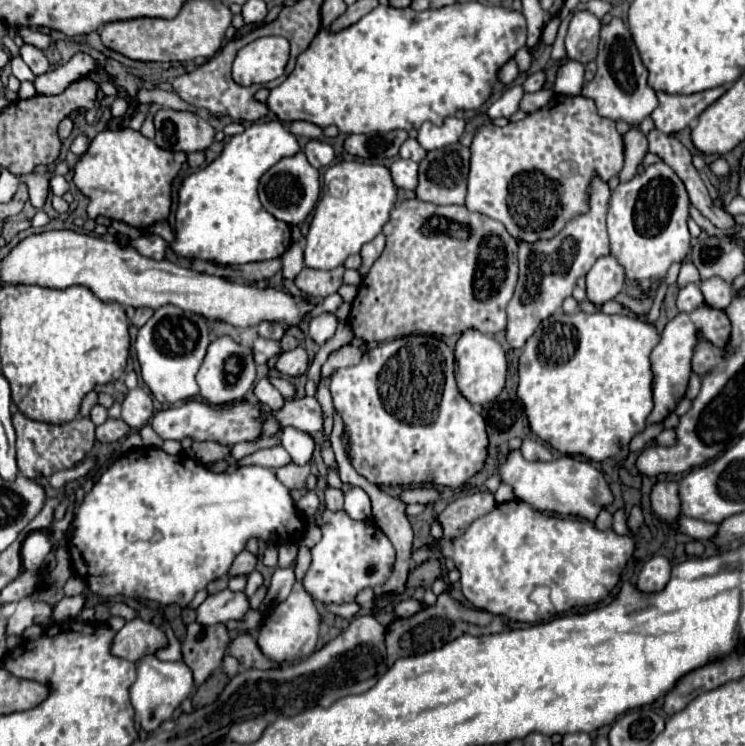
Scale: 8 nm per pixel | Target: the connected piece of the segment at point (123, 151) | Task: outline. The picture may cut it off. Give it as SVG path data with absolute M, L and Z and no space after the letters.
M103 130L93 138L89 150L77 160L73 168L73 182L89 198L89 218L95 220L97 216L107 216L147 230L169 216L171 182L185 160L187 154L161 150L153 140L145 138L137 130Z

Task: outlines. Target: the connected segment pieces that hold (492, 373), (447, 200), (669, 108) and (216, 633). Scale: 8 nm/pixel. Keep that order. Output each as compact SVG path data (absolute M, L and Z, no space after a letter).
M465 330L455 344L455 378L459 392L473 404L487 404L505 388L505 350L491 336L479 330Z
M461 142L449 144L439 150L431 150L423 158L423 164L419 164L419 184L415 196L431 204L465 204L467 174L469 174L469 148L465 148Z
M717 86L689 96L671 96L665 92L657 92L659 106L651 114L651 118L655 120L655 128L663 134L675 134L689 127L689 124L725 90L727 86Z
M197 622L187 624L187 636L181 644L183 662L193 670L195 686L203 684L207 676L221 666L227 652L229 632L225 624L201 626Z

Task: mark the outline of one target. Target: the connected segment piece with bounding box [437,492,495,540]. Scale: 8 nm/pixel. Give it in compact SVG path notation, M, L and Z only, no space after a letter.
M475 492L451 502L443 512L437 514L437 522L443 528L443 536L447 540L453 540L461 536L471 526L471 522L485 516L493 508L495 498L491 492Z

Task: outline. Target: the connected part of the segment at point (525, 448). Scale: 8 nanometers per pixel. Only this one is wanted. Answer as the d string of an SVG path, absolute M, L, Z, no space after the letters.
M523 440L523 446L521 446L521 452L527 460L553 460L553 454L547 446L543 446L541 442L537 440Z

